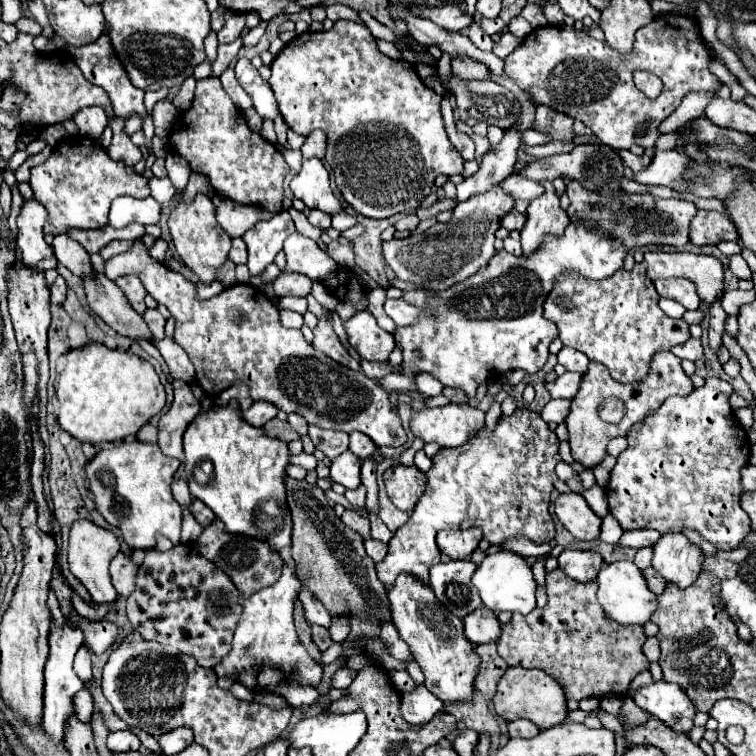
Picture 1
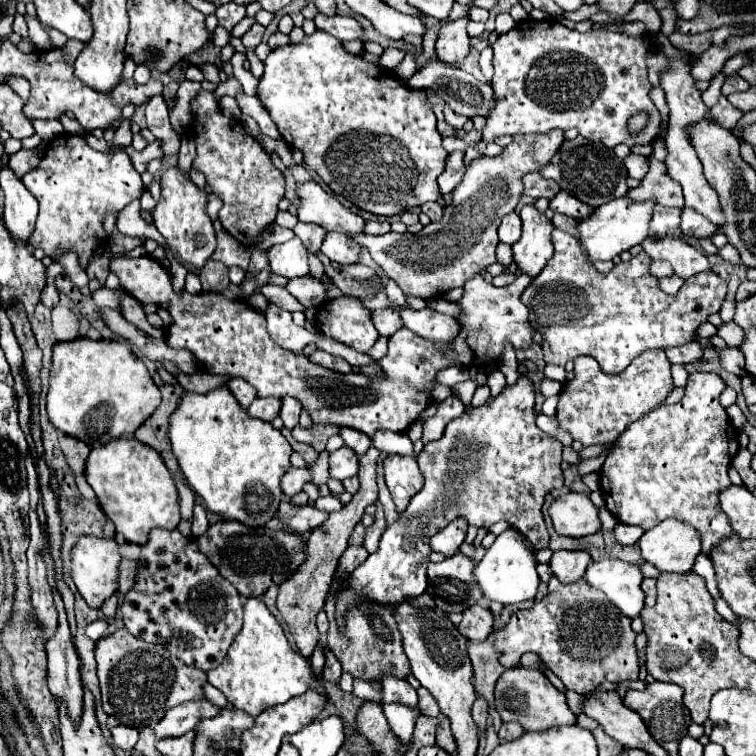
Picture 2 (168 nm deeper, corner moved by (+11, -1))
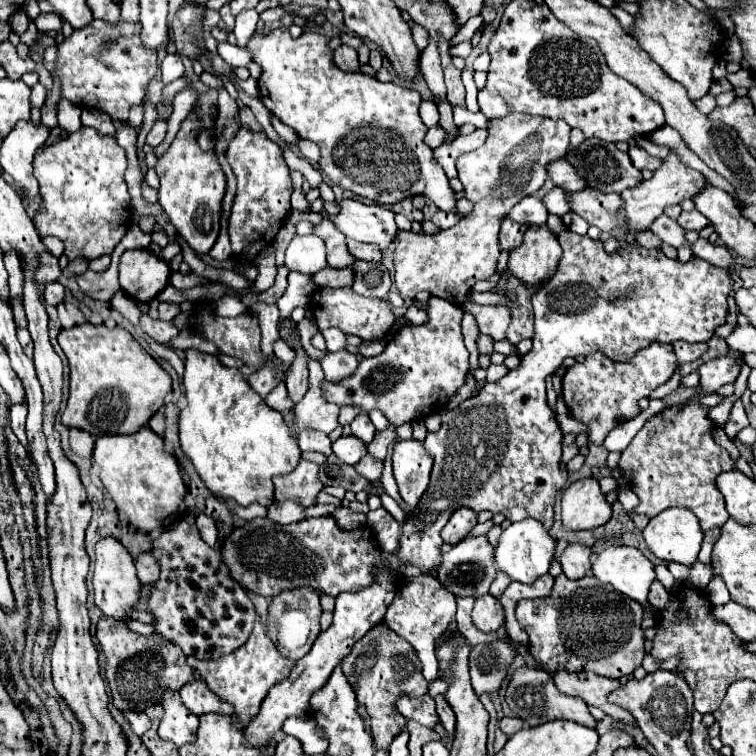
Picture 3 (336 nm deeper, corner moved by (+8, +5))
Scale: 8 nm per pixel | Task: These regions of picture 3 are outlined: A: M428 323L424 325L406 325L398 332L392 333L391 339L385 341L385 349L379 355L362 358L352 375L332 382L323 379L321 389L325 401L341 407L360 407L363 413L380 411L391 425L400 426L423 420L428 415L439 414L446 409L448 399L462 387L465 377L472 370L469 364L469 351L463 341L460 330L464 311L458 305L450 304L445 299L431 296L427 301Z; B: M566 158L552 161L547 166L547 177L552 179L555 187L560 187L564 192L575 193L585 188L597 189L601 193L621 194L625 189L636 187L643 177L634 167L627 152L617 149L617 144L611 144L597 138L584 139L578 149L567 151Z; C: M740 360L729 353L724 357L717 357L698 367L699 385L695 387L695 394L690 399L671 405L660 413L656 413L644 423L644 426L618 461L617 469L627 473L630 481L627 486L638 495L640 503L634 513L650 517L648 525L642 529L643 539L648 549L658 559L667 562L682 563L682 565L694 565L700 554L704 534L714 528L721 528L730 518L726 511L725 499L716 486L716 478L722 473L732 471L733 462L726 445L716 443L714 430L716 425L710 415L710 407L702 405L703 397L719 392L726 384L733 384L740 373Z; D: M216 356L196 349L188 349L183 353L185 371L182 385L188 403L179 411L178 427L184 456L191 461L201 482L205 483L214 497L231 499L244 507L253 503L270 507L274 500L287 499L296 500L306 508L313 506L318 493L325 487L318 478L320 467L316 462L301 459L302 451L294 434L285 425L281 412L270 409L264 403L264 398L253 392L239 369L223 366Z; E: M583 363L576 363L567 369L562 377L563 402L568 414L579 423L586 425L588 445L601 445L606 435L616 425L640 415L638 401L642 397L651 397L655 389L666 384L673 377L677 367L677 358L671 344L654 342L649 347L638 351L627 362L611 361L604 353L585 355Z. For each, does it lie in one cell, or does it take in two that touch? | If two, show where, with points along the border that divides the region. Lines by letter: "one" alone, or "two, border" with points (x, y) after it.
A: one
B: two, border (564, 160), (583, 180), (586, 187)
C: two, border (652, 518), (658, 512), (662, 512), (667, 508), (684, 507), (696, 517), (703, 534)
D: two, border (301, 459), (292, 470), (276, 475), (272, 479), (275, 499)
E: one

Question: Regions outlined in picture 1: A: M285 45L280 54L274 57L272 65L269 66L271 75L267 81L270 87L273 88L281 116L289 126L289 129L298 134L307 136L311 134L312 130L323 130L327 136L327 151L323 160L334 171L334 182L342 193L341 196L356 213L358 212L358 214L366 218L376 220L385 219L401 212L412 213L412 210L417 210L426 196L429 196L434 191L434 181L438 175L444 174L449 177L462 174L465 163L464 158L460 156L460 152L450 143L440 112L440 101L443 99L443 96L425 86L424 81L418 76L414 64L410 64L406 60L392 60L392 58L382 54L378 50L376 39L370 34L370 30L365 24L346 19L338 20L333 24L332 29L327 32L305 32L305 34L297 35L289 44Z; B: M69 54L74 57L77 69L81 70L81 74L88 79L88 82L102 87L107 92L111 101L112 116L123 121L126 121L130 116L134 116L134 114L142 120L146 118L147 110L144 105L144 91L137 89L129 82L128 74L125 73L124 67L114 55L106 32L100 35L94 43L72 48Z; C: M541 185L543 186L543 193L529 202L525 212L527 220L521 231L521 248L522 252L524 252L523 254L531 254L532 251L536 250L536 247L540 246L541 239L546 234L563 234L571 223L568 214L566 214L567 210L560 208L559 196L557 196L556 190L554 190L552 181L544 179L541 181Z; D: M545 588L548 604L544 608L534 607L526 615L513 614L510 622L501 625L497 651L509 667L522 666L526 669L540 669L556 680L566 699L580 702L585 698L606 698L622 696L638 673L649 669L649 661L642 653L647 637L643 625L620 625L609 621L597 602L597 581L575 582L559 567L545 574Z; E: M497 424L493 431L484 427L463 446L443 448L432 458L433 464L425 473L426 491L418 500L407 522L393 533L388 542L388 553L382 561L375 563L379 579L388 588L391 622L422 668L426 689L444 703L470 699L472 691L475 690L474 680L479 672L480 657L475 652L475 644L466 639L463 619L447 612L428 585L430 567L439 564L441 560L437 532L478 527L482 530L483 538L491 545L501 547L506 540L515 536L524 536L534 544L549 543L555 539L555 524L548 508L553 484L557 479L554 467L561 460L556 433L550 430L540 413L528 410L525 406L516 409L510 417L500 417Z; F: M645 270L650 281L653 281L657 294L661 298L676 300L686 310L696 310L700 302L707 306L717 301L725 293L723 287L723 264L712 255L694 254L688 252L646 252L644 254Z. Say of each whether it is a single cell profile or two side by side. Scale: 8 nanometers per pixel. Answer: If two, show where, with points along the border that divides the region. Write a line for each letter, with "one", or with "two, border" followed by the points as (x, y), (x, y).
A: one
B: one
C: one
D: one
E: two, border (427, 584), (415, 575), (403, 571), (388, 588)
F: two, border (653, 281), (656, 278), (670, 276), (687, 277), (695, 284), (701, 301)

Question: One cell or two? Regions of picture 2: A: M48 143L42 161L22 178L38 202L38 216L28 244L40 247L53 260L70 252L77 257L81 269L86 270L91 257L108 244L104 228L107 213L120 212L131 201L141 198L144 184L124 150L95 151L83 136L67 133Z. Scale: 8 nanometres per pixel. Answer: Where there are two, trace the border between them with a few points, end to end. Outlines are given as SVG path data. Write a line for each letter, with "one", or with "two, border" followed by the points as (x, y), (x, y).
A: one

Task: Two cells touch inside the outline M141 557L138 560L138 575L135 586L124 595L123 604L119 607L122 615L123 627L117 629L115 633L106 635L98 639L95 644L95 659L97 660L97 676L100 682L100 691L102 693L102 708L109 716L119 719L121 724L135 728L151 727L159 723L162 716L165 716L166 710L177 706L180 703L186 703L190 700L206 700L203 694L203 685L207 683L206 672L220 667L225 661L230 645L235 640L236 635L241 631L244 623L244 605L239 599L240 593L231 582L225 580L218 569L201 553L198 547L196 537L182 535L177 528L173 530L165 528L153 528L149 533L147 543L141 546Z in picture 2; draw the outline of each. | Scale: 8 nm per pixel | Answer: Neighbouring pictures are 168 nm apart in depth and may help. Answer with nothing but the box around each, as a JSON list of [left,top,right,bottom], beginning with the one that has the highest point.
[[119,528,244,672],[94,627,207,728]]

